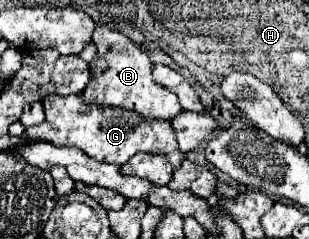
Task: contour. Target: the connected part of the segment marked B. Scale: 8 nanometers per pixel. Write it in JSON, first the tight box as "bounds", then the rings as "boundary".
{"bounds":[83,27,183,119],"boundary":[[[97,27],[93,31],[93,43],[97,47],[97,55],[107,61],[107,69],[101,75],[95,75],[83,91],[83,101],[89,105],[105,105],[105,107],[123,107],[135,111],[143,119],[173,119],[183,109],[177,101],[177,95],[159,87],[151,79],[151,67],[147,53],[141,51],[129,37],[109,27]]]}

